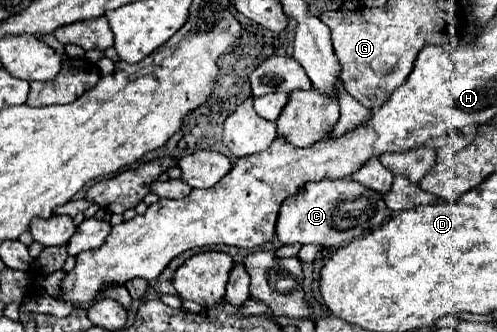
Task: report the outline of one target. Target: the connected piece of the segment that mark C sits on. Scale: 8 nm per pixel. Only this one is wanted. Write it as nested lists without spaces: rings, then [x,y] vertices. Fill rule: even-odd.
[[[344,178],[344,180],[322,180],[308,182],[300,188],[300,194],[282,202],[276,222],[276,240],[284,246],[288,244],[320,244],[324,248],[338,248],[340,244],[348,244],[366,232],[376,230],[386,220],[388,206],[380,198],[378,192],[364,188],[362,184]],[[360,200],[360,214],[344,212],[342,206],[346,202]]]

